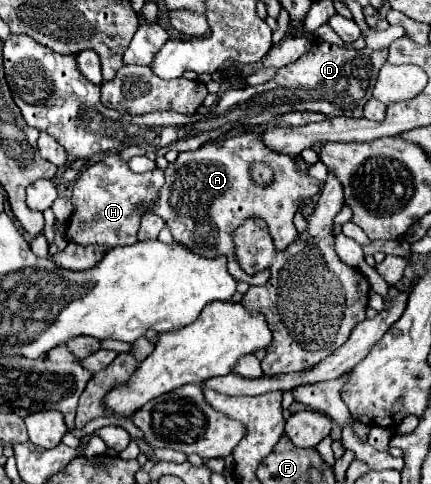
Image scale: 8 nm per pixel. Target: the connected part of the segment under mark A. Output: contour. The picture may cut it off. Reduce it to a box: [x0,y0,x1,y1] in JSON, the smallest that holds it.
[153,132,321,286]

